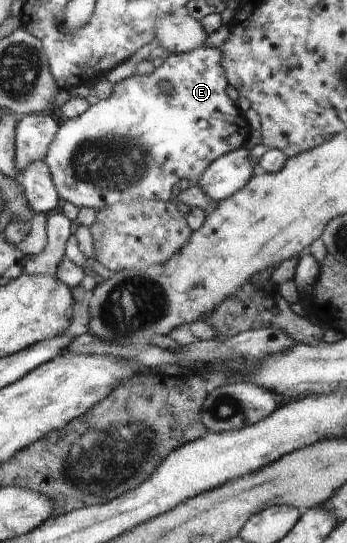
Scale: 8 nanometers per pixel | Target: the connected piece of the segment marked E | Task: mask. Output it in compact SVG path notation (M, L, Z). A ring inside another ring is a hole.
M199 47L183 54L167 54L165 62L156 67L155 71L149 75L131 75L127 79L123 79L121 83L117 83L113 87L112 95L105 100L100 100L95 105L90 105L80 117L64 120L60 124L59 130L49 147L44 163L49 169L53 184L57 189L60 198L65 202L71 203L80 209L90 208L96 212L102 211L105 207L122 202L136 202L145 200L168 201L171 199L173 187L181 181L187 179L191 185L196 185L207 167L216 161L219 157L230 153L231 151L244 148L246 142L251 136L251 127L246 121L243 113L234 102L235 100L228 93L228 82L225 71L222 67L222 52L217 48ZM166 81L171 87L169 93L161 91L161 83Z

